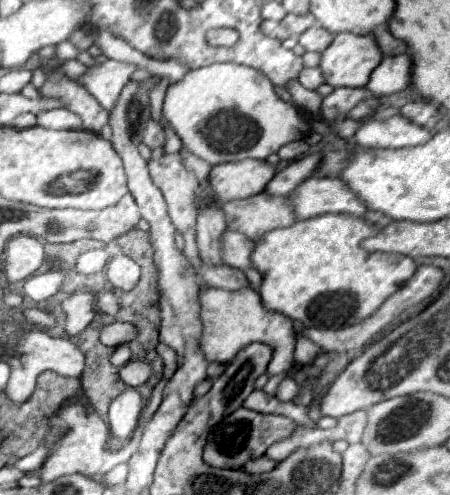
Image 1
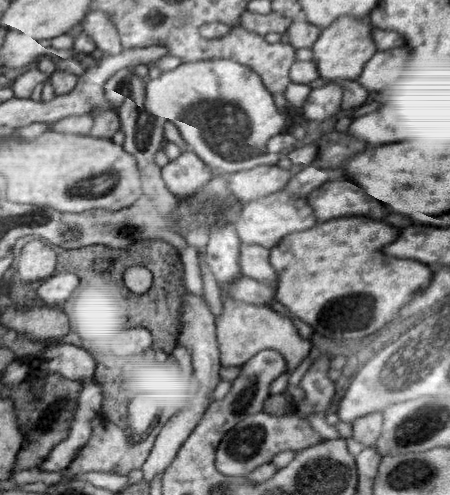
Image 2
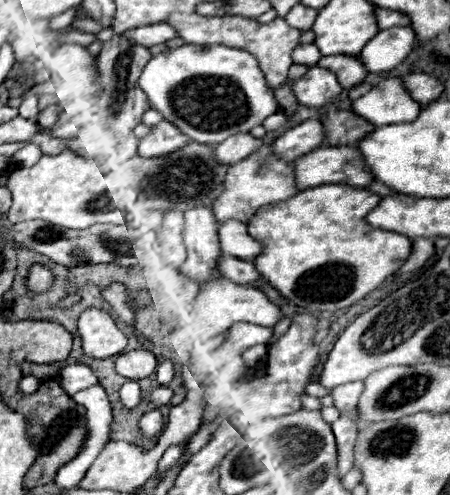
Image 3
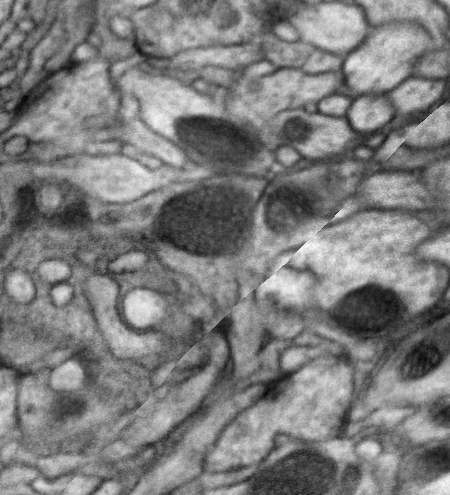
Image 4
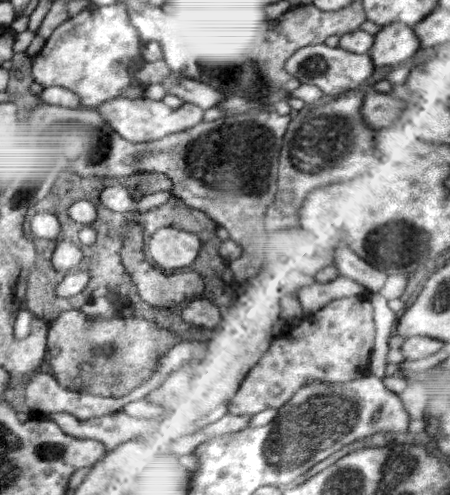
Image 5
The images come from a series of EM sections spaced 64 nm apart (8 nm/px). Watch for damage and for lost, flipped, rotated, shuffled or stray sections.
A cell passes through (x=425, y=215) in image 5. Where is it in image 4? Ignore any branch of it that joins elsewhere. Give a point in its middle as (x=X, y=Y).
(x=368, y=275)

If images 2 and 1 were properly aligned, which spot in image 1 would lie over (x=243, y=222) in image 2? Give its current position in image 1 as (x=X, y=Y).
(x=231, y=217)

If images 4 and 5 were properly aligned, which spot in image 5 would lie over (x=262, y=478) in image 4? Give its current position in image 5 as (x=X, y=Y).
(x=288, y=418)

